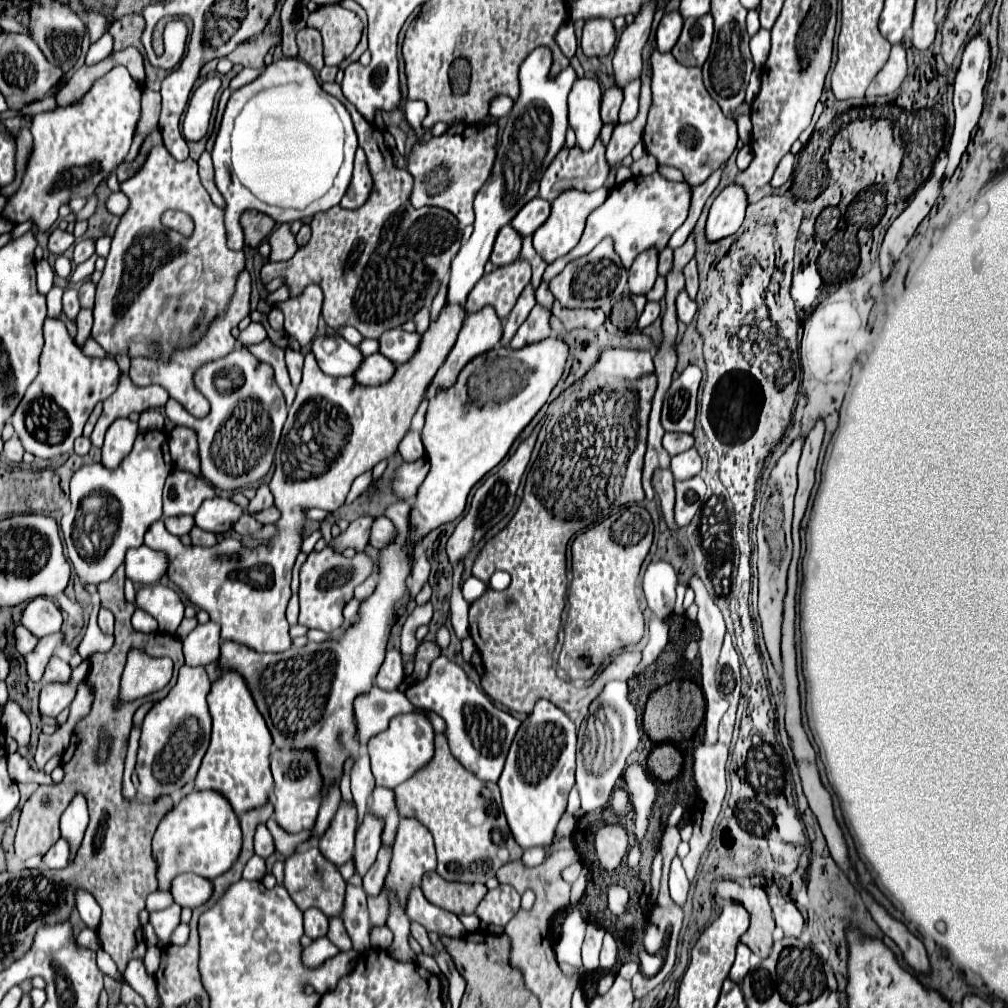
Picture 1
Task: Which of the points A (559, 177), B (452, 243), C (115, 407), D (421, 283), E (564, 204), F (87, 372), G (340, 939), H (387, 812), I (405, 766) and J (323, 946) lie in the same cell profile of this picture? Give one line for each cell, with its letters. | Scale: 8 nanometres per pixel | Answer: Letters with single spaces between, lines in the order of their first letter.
A
B D
C
E
F
G
H
I
J

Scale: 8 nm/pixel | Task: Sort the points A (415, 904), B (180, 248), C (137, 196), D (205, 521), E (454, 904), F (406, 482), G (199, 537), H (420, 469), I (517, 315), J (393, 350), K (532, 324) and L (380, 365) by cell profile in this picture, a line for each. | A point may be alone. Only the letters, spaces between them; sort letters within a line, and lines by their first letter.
A
B C
D
E
F H
G
I
J
K
L

